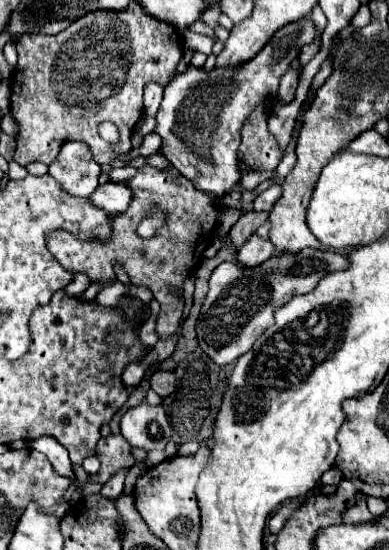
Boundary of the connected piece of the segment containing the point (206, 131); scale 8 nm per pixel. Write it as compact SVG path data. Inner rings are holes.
M304 17L302 21L292 21L280 27L260 55L244 63L244 67L214 69L210 75L202 69L188 67L186 73L174 77L166 85L164 99L156 113L154 133L162 137L160 153L180 175L190 179L198 191L204 191L214 199L226 195L240 181L236 157L240 147L240 127L260 99L276 95L278 81L288 71L290 61L298 57L302 45L312 43L316 37L318 29L314 21Z

